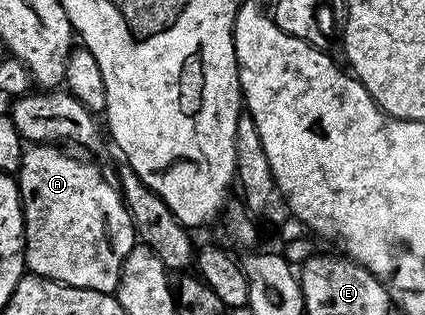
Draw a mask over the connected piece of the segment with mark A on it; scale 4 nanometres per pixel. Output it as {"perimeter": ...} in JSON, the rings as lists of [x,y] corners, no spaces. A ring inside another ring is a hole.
{"perimeter":[[[39,143],[27,146],[22,152],[22,164],[16,178],[26,222],[26,267],[33,274],[69,287],[92,289],[105,295],[117,292],[124,257],[128,257],[136,242],[134,219],[126,208],[121,190],[102,176],[96,164],[73,159],[62,151],[65,150],[61,146]]]}

